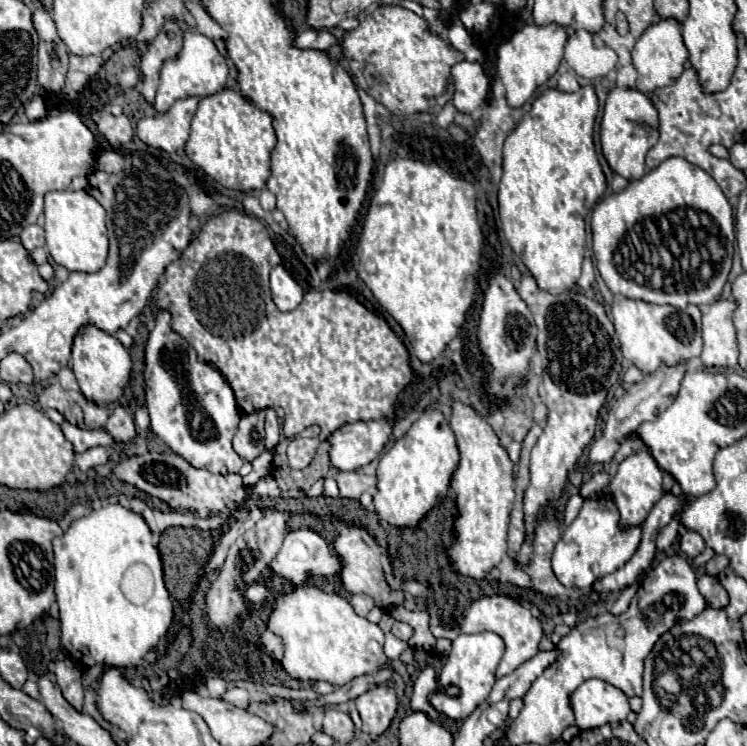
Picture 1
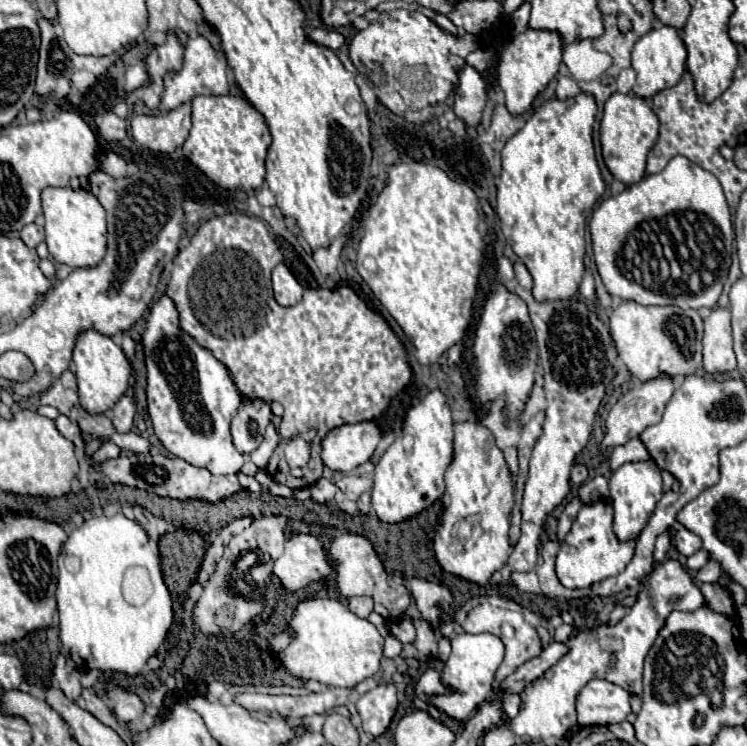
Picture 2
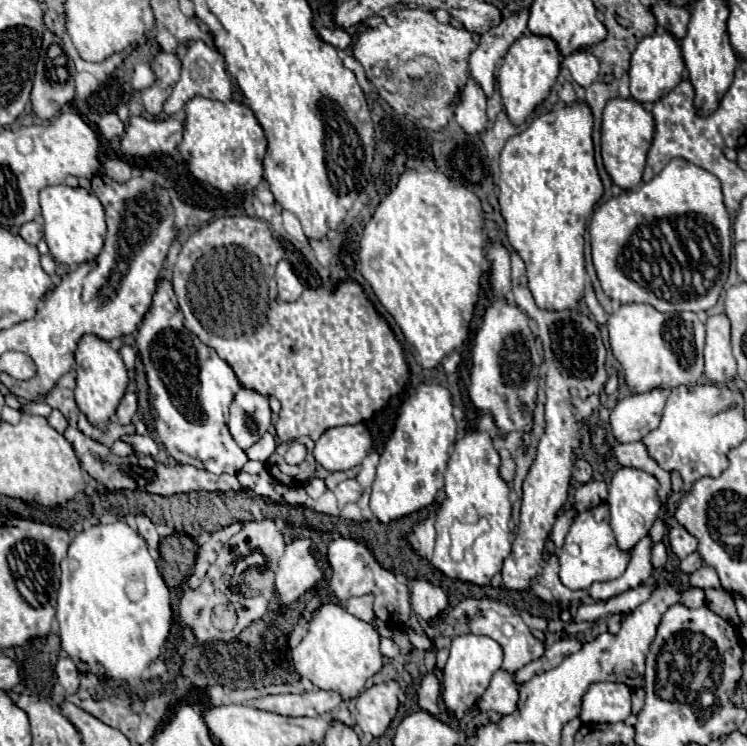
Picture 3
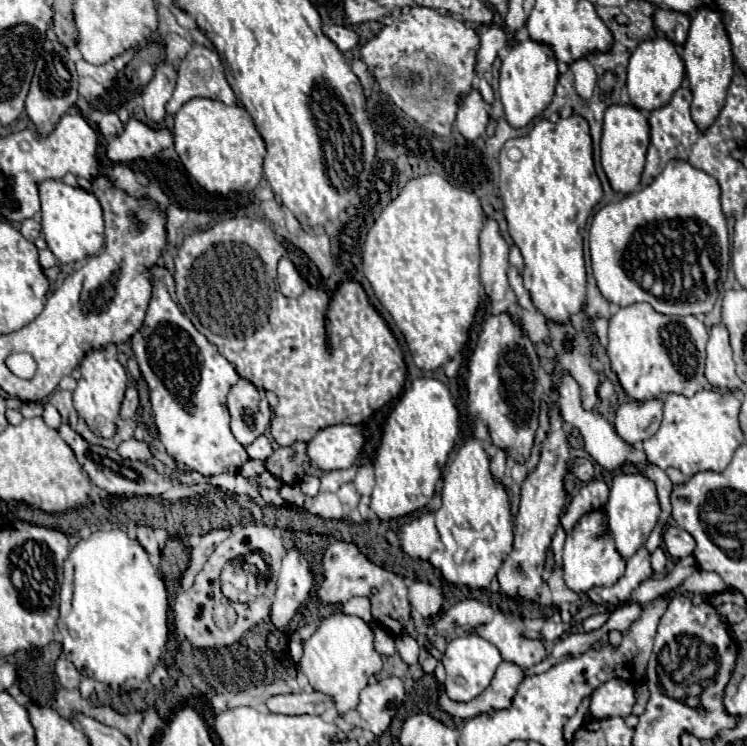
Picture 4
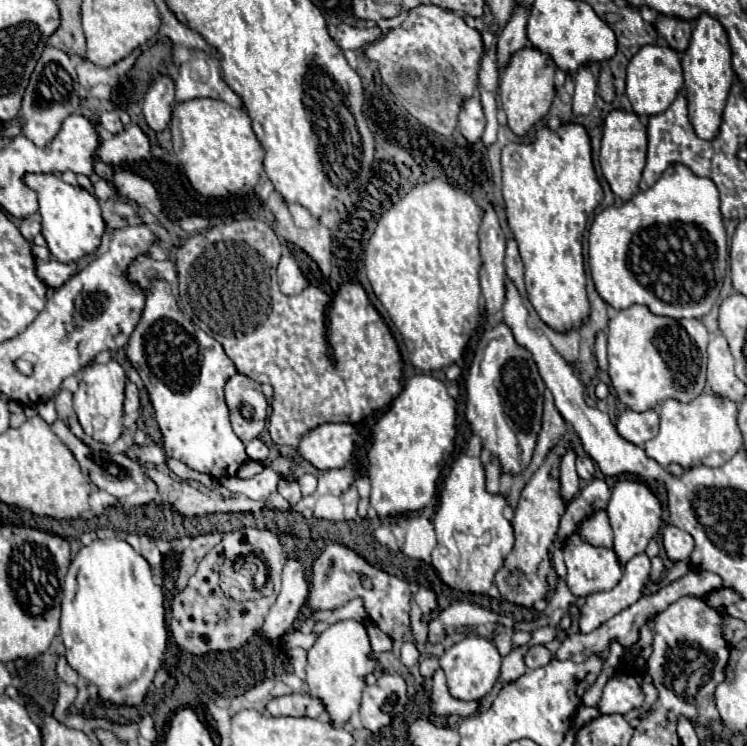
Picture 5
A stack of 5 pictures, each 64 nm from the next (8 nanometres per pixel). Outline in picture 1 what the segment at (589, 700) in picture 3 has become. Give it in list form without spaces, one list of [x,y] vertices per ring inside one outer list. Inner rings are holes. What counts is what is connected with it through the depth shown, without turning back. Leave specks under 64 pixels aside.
[[[586,680],[572,694],[572,710],[580,730],[622,722],[630,714],[628,696],[604,680]]]

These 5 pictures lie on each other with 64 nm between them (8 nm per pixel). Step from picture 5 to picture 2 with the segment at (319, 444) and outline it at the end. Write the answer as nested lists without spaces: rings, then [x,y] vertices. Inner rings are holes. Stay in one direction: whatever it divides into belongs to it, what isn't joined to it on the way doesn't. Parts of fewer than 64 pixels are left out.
[[[374,422],[344,424],[322,438],[320,458],[330,470],[350,472],[356,466],[368,462],[380,438],[382,432]]]

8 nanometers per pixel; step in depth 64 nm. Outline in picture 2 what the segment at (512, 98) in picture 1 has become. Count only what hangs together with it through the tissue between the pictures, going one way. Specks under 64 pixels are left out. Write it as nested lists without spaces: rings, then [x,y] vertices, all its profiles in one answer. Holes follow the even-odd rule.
[[[526,30],[514,36],[500,52],[498,64],[498,84],[506,98],[506,108],[512,116],[524,114],[534,98],[548,86],[548,82],[558,74],[562,62],[562,38],[556,32],[546,30]]]

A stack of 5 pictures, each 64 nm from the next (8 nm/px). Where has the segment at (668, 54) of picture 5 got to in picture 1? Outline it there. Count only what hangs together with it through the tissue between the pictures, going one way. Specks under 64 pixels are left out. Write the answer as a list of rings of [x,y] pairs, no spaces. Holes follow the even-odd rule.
[[[660,20],[658,24],[652,24],[652,28],[648,28],[644,36],[640,36],[640,40],[632,50],[632,64],[638,70],[636,90],[650,94],[656,88],[674,84],[686,70],[686,62],[688,62],[688,50],[682,42],[680,24],[676,20]]]

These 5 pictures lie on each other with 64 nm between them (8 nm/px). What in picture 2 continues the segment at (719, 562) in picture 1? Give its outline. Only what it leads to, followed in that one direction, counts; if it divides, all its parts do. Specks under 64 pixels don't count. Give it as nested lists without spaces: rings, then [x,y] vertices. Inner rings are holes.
[[[710,560],[704,568],[700,568],[700,570],[696,572],[694,580],[696,580],[696,582],[700,582],[700,584],[704,584],[704,582],[708,582],[708,584],[718,582],[718,580],[720,580],[720,566],[718,566],[716,562],[712,562],[712,560]]]

